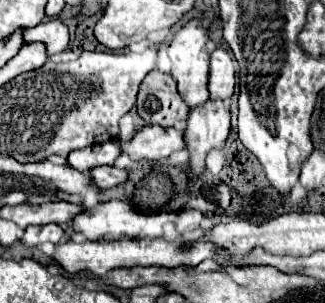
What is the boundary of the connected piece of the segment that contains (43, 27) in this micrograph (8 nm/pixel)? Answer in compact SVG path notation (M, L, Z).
M51 18L35 26L35 30L23 30L23 44L43 42L47 56L55 56L63 52L69 44L69 30L59 18Z

